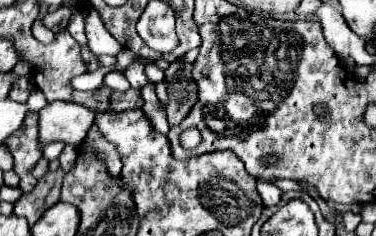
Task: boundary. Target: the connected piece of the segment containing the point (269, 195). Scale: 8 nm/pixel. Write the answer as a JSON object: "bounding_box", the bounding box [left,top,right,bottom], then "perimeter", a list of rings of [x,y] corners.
{"bounding_box":[257,183,283,207],"perimeter":[[[257,183],[257,191],[265,203],[265,207],[271,207],[271,205],[277,205],[281,201],[281,195],[283,191],[275,185],[269,185],[269,183]]]}

